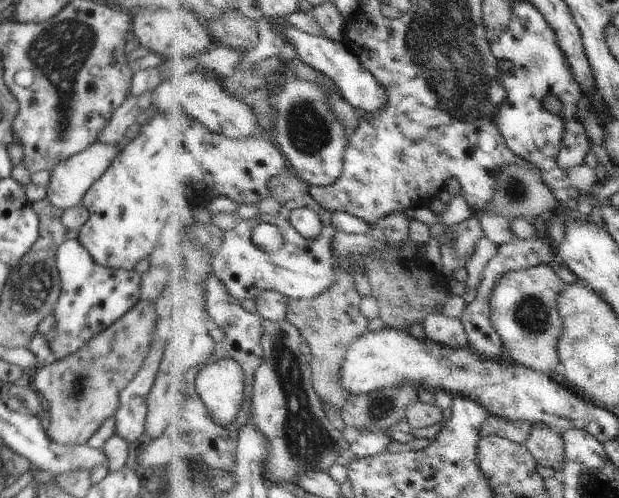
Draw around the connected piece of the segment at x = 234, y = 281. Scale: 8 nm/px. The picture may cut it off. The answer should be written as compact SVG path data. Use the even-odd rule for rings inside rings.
M308 193L304 197L283 206L283 210L276 215L262 213L260 217L251 220L241 220L238 227L226 232L224 249L220 249L214 257L214 269L216 275L228 285L230 291L239 299L256 300L262 293L268 290L280 291L290 299L305 299L320 297L332 290L338 280L336 268L336 255L333 250L334 237L337 227L333 222L333 212L322 207ZM307 207L313 209L320 216L323 223L322 232L317 237L303 237L292 225L292 213L295 209ZM258 223L274 223L282 229L286 237L286 245L280 251L264 251L254 243L254 231Z

